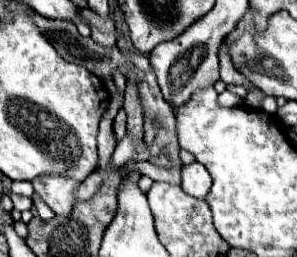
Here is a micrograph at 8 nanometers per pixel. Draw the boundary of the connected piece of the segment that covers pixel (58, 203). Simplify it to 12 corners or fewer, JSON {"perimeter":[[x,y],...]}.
{"perimeter":[[63,174],[39,176],[35,192],[57,214],[71,214],[81,182]]}

